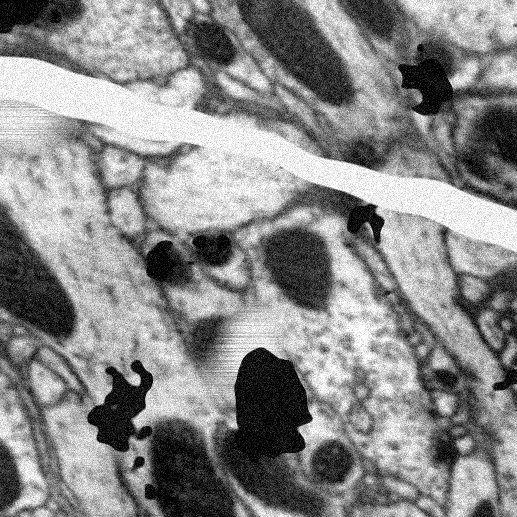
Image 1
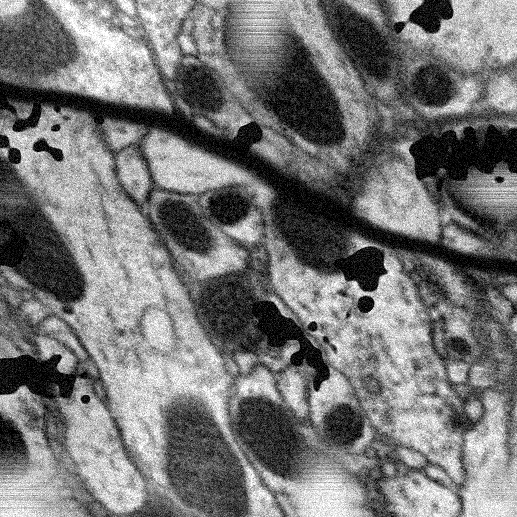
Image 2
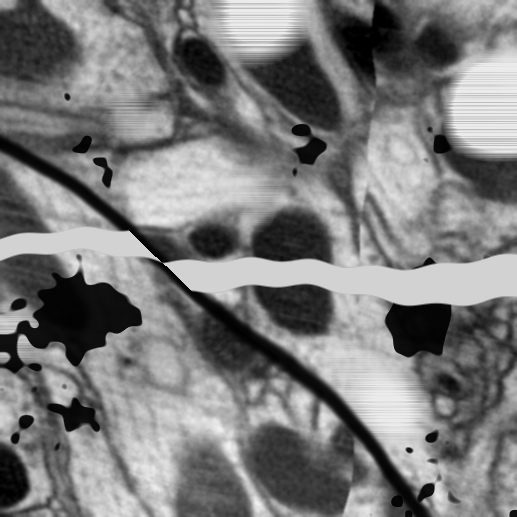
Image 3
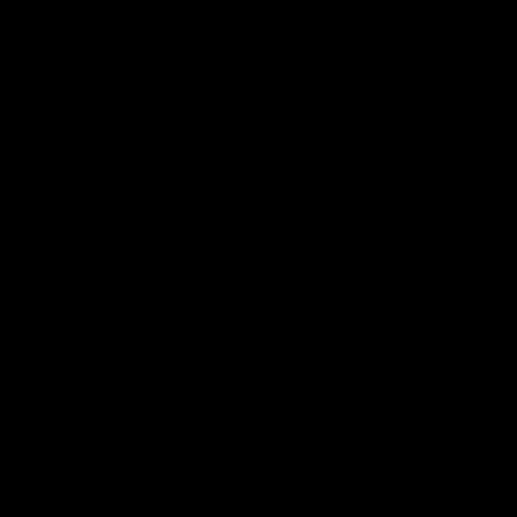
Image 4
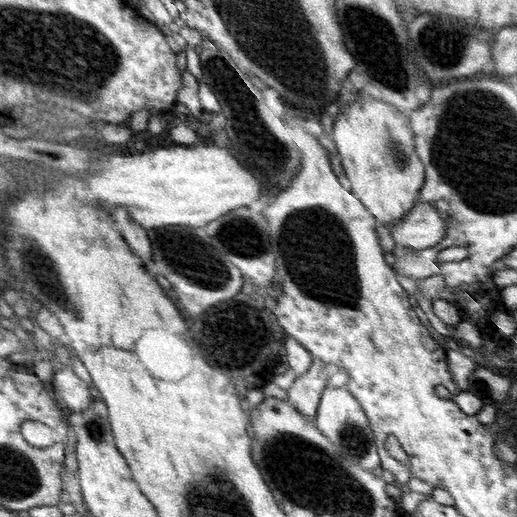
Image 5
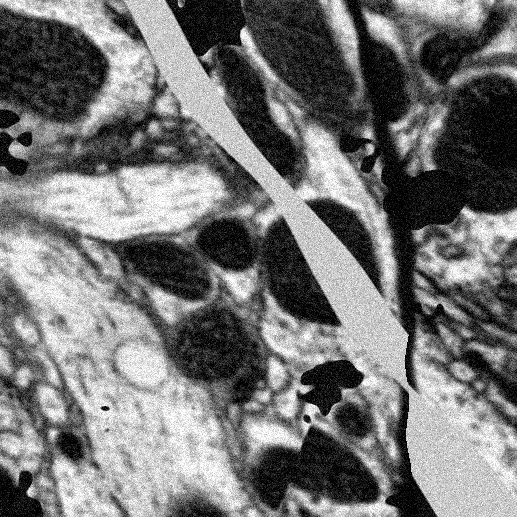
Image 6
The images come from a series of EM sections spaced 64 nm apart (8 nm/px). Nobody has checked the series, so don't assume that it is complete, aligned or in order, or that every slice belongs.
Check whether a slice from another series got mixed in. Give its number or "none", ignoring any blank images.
none

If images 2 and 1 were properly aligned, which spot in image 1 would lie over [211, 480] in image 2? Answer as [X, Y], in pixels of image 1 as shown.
[202, 511]

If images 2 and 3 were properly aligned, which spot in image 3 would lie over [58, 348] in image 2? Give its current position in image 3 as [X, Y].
[60, 376]

